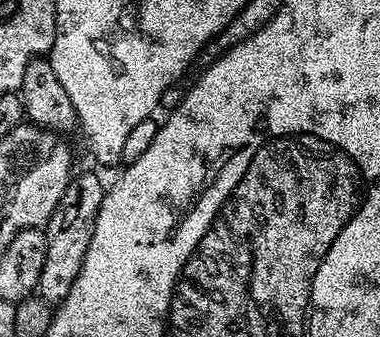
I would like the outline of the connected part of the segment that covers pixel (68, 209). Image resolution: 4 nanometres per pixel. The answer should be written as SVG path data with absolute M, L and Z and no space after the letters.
M87 171L84 175L76 174L67 184L53 217L49 217L45 228L47 232L45 269L41 269L37 288L37 295L45 303L58 305L65 297L69 297L69 289L73 289L73 281L77 281L77 273L81 273L81 265L85 261L85 253L93 237L95 218L101 209L104 194L105 183L102 183L93 172Z

